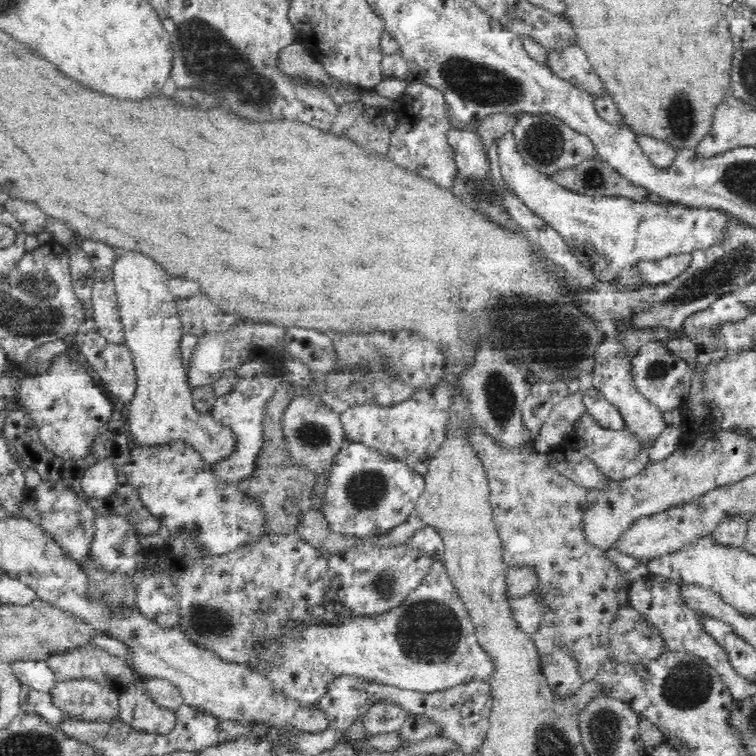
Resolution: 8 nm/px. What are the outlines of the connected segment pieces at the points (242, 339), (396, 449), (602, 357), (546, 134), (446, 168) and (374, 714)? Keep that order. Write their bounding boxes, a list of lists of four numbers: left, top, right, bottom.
[[187,317,289,388],[340,380,458,475],[593,329,667,444],[512,113,597,175],[385,81,459,189],[363,703,409,736]]

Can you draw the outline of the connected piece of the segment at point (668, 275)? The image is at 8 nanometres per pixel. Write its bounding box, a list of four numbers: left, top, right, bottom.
[632,252,692,286]

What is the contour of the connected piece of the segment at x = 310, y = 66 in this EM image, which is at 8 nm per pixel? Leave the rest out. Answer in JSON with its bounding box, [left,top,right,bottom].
[276,43,333,84]

